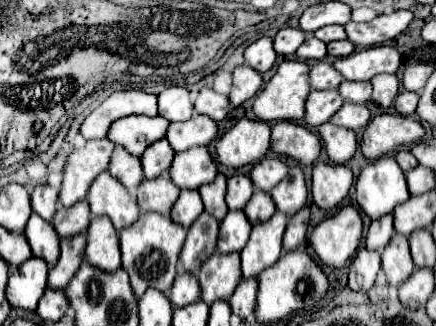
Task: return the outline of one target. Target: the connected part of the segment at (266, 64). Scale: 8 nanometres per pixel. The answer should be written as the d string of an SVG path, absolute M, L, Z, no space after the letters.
M267 36L259 38L257 42L253 42L251 46L245 48L245 62L261 74L273 66L275 58L277 58L277 54L273 52L273 40Z

